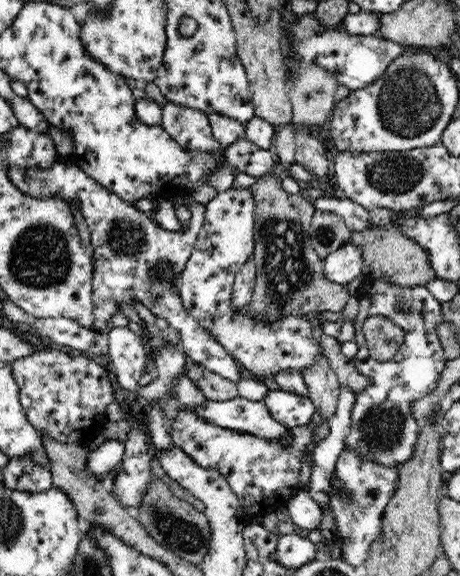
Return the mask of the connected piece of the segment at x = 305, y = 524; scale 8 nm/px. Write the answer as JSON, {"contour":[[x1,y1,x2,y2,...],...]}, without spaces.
{"contour":[[298,490,287,500,286,508,297,531,319,528,322,520,322,509,306,490]]}

